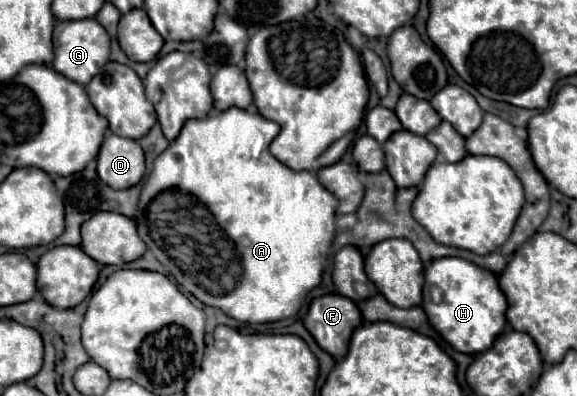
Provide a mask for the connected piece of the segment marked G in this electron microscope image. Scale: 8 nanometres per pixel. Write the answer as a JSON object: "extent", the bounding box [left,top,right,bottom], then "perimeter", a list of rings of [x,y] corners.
{"extent":[53,18,109,84],"perimeter":[[[95,18],[85,20],[65,20],[57,22],[53,30],[53,44],[55,44],[55,60],[53,68],[67,76],[77,84],[87,84],[109,60],[109,34]]]}

